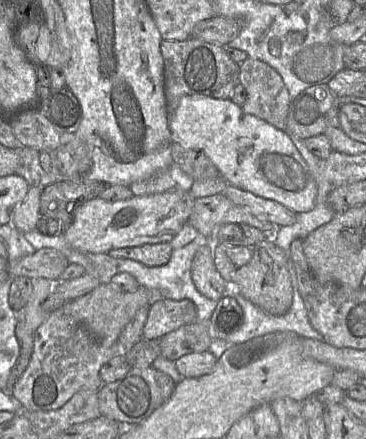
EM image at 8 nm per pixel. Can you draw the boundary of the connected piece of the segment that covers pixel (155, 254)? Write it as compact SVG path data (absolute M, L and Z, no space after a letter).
M164 242L111 249L108 254L114 258L131 259L149 267L158 267L168 263L172 250L170 243Z

